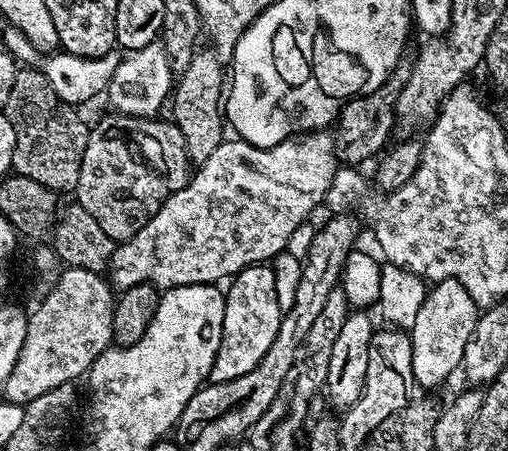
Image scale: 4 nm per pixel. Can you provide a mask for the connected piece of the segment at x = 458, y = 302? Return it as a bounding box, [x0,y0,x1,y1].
[413,280,479,388]

